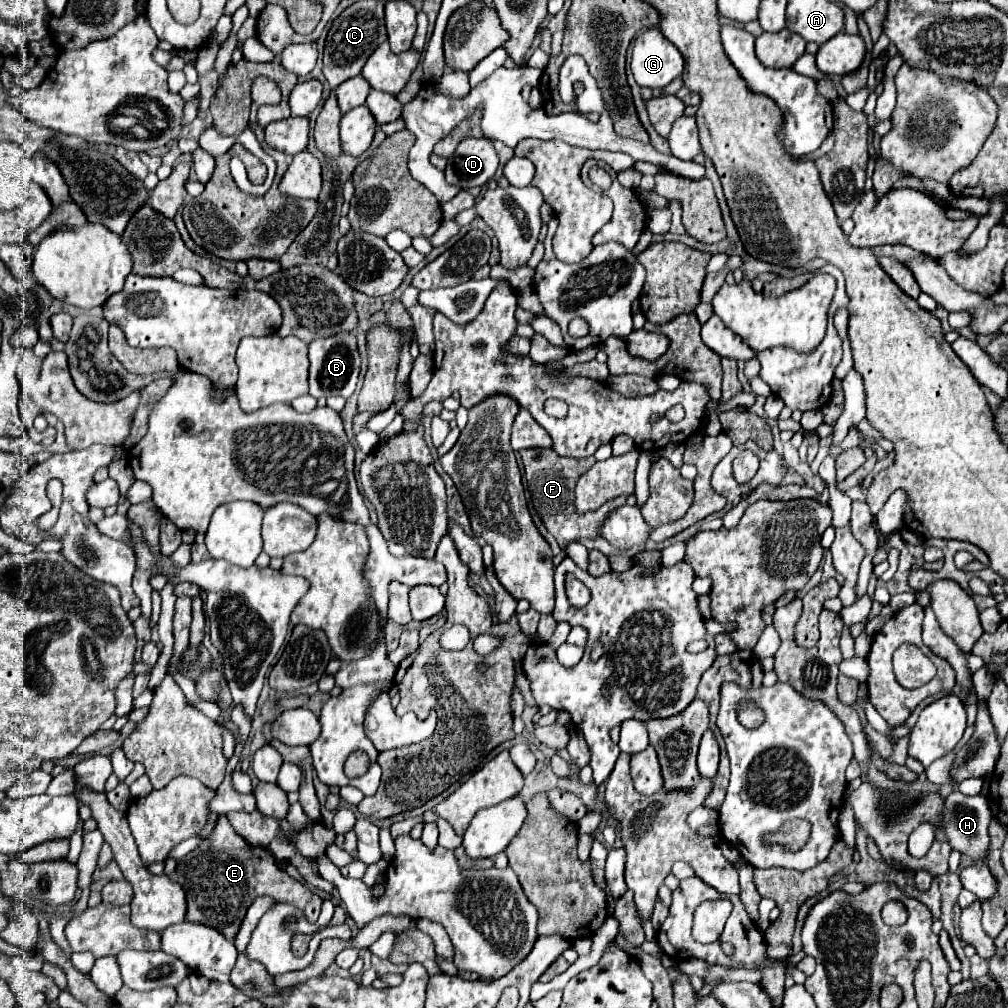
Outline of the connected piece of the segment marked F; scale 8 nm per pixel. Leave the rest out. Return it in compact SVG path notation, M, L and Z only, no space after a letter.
M525 449L521 451L521 461L525 465L525 479L529 485L531 501L539 517L543 519L547 531L557 539L561 549L565 551L569 543L587 537L587 539L597 539L601 537L601 527L605 519L619 507L619 505L603 505L601 509L585 515L577 515L573 509L573 489L577 483L577 477L585 473L587 469L593 467L595 457L589 459L571 459L571 457L561 457L553 449Z

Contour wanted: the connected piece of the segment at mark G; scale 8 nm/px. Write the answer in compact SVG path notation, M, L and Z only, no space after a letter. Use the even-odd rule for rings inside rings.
M649 29L635 37L631 71L641 87L665 87L683 71L683 57L659 29Z

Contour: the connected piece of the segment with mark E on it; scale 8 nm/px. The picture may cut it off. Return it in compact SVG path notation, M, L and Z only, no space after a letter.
M225 815L217 821L213 835L207 837L199 849L191 851L177 863L177 875L179 885L187 893L187 921L209 925L229 941L237 937L249 905L259 895L271 895L281 903L301 909L309 923L317 921L323 903L323 899L307 885L279 869L269 849L251 847L243 837L239 837Z

